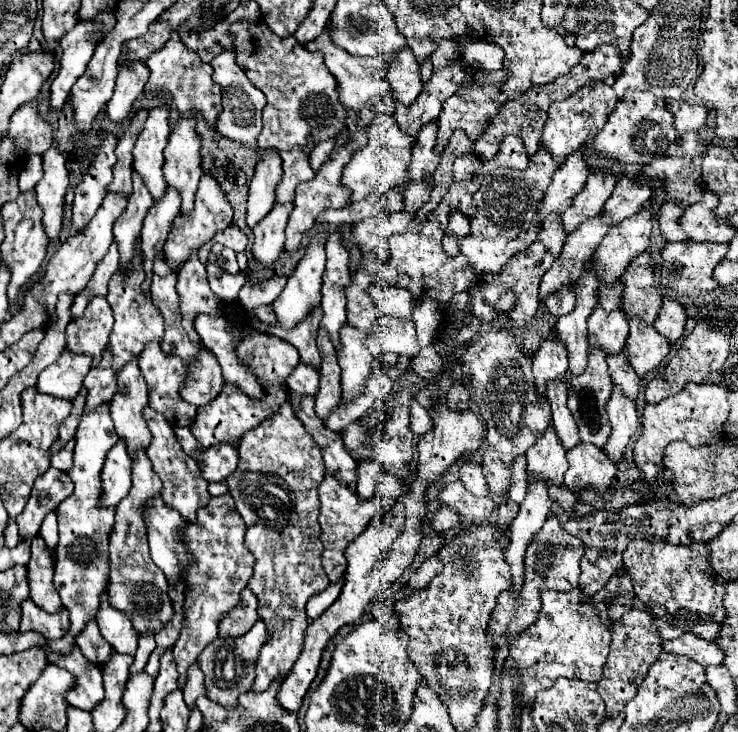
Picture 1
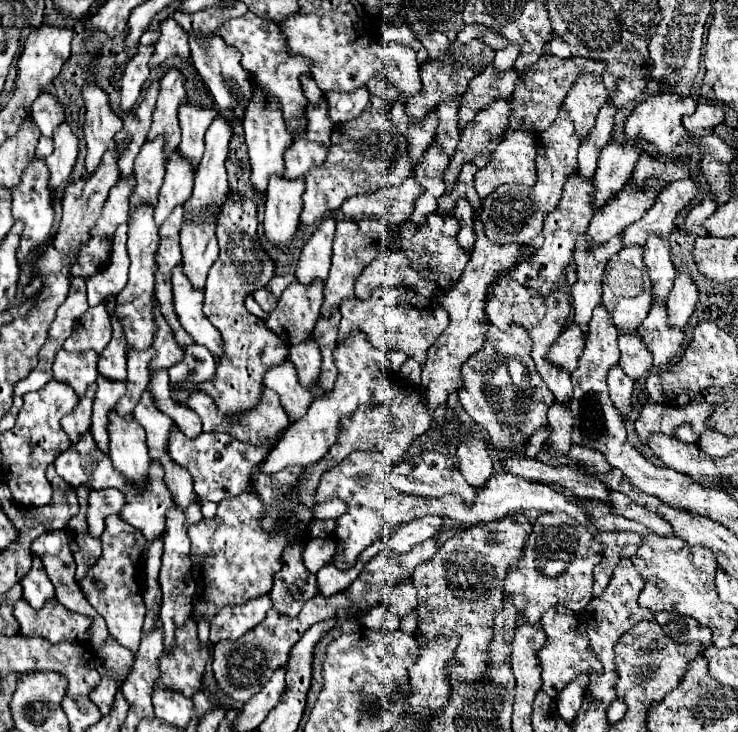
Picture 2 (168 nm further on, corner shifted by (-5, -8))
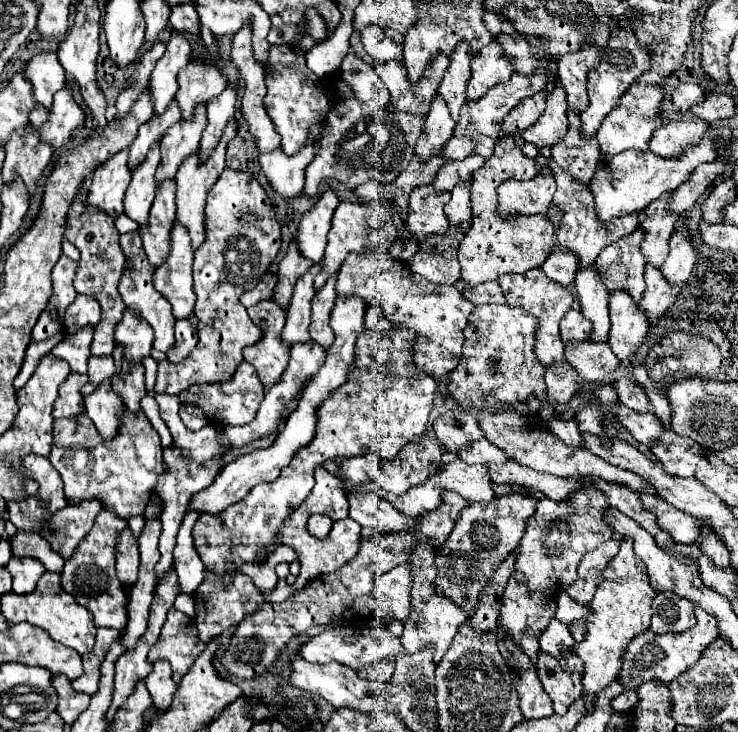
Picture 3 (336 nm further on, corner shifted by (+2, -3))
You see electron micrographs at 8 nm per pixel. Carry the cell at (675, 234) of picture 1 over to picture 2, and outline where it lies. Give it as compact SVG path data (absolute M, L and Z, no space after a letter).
M706 196L702 200L702 204L696 204L684 218L684 230L696 238L700 236L708 236L708 232L702 228L702 220L706 220L706 216L710 216L716 210L716 202L712 196Z

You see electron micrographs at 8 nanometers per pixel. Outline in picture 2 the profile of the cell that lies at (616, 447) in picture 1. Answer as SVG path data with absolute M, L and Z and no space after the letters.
M614 366L608 376L608 390L612 402L618 406L622 418L630 418L632 414L632 392L634 392L634 382L622 372L622 368Z

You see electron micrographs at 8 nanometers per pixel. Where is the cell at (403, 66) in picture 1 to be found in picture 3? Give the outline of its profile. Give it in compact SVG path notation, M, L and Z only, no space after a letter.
M367 25L367 27L361 31L361 43L365 45L367 53L369 53L377 63L385 63L385 61L391 61L391 59L403 61L403 47L397 45L391 37L387 37L381 27Z

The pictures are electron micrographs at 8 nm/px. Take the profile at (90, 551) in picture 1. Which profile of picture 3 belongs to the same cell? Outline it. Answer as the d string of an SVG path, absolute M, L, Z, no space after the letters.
M91 355L87 365L89 365L89 369L87 369L89 381L81 387L83 395L89 395L89 391L93 391L103 379L109 379L113 375L113 371L115 371L115 363L113 363L111 355L103 355L103 357Z

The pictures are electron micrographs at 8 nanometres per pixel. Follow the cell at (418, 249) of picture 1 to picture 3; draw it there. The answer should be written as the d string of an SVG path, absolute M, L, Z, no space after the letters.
M421 185L413 189L409 199L409 217L407 217L407 229L417 237L417 243L421 243L431 233L445 233L449 227L449 221L443 213L443 205L449 199L449 191L437 193L433 185Z

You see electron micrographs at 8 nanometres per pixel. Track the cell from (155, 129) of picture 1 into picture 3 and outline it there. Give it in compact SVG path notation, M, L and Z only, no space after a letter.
M177 33L169 39L165 55L157 61L153 73L151 73L151 95L155 99L155 113L163 113L167 109L167 103L175 97L179 83L177 73L181 67L185 67L191 59L191 43L185 35Z

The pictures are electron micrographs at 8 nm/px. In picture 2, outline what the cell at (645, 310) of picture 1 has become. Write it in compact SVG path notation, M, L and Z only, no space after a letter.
M648 236L646 248L644 248L644 264L652 280L652 298L666 300L676 276L676 270L670 260L670 252L668 252L668 240L658 236Z

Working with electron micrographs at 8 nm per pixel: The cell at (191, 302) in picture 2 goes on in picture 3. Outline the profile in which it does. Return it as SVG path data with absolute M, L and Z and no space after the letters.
M173 221L171 229L171 253L165 263L155 267L153 287L171 303L175 319L187 319L193 315L193 247L187 227Z

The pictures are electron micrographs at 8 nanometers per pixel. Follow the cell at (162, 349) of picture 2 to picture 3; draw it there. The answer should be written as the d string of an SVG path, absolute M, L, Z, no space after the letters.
M133 231L133 233L127 233L127 235L121 235L121 241L119 241L121 249L123 249L123 255L125 255L125 261L131 265L131 267L125 267L123 271L123 277L119 281L119 293L125 301L127 307L131 307L141 319L145 319L151 329L153 329L153 335L155 335L155 341L153 341L153 347L159 349L159 351L169 351L175 343L175 335L173 335L173 323L175 323L175 317L171 313L171 305L167 303L167 299L163 299L163 295L159 295L155 291L155 287L151 287L151 271L155 269L149 261L147 261L147 255L143 251L143 245L141 245L141 239L139 239L139 233Z

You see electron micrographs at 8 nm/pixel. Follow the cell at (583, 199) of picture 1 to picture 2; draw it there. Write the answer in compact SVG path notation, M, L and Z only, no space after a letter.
M610 142L600 152L598 170L594 176L594 194L592 194L592 210L600 210L608 204L628 182L632 170L638 162L640 148L632 144Z

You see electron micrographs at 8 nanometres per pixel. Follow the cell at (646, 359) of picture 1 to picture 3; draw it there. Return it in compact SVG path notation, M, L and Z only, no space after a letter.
M647 263L645 267L645 291L643 291L643 299L641 299L641 309L647 313L647 319L651 323L657 323L661 319L661 315L673 305L679 287L669 285L667 279L663 277L661 269L653 267L651 263Z

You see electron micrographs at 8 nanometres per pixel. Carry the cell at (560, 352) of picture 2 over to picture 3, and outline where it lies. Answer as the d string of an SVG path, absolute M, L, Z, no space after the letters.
M571 309L563 319L561 319L561 339L567 341L587 341L591 337L591 323L581 315L581 311Z

